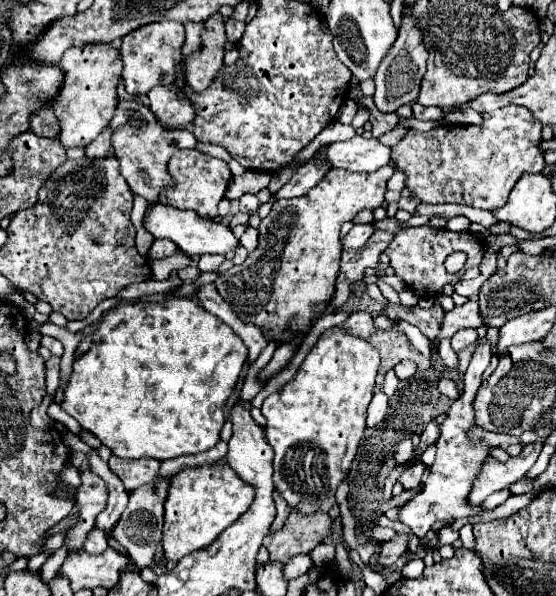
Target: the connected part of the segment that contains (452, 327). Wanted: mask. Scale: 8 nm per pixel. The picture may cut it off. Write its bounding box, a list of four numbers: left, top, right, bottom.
[430,301,485,349]

